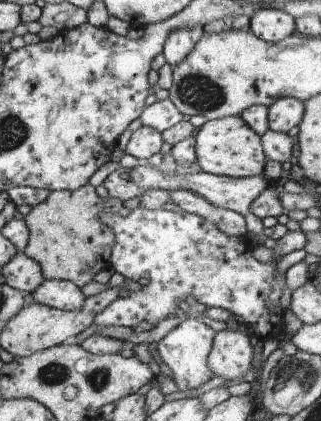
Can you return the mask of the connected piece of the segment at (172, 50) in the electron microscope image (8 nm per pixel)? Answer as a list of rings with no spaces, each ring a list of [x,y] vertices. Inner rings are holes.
[[[202,26],[182,27],[172,30],[163,45],[165,61],[172,67],[183,60],[205,31]]]

